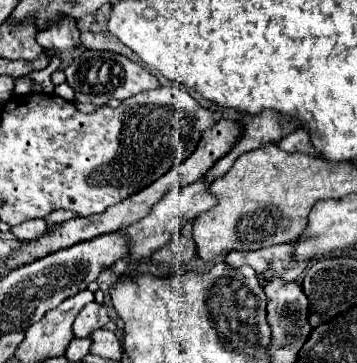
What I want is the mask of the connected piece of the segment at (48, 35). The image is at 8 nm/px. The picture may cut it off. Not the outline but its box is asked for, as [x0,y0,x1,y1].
[35,16,79,50]

